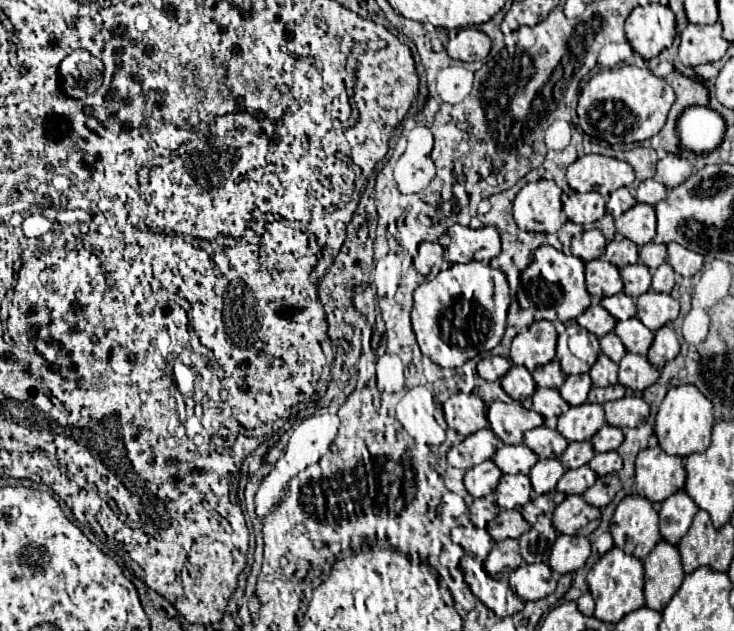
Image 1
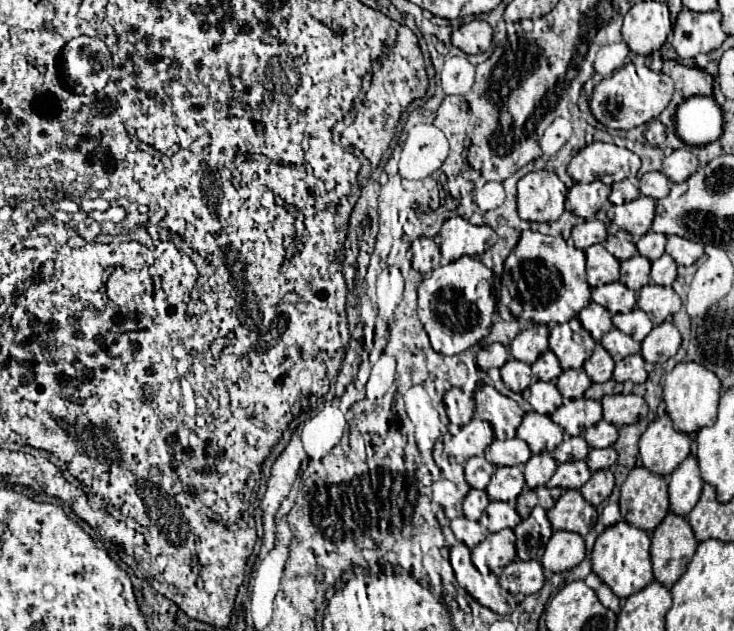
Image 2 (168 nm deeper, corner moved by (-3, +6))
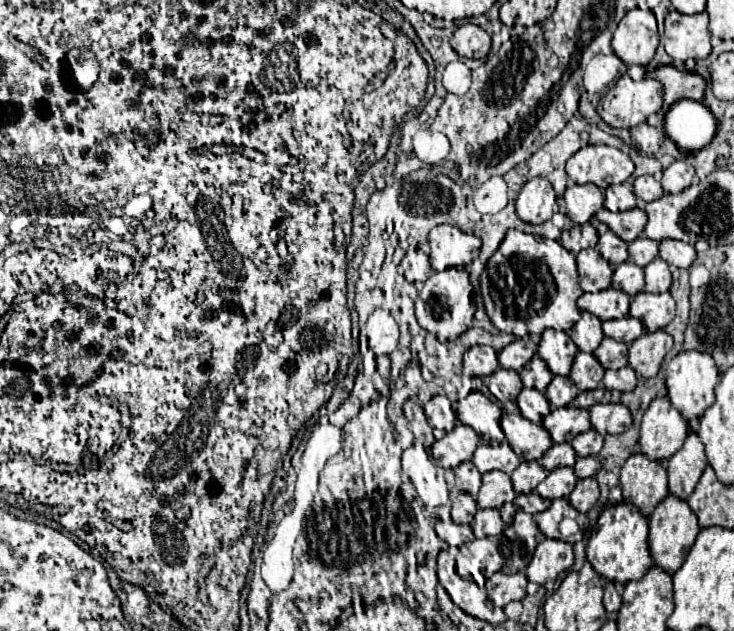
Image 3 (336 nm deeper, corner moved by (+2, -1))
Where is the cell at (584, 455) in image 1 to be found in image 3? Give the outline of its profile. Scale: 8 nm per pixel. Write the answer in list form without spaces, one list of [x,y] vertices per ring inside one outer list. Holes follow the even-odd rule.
[[[553,443],[551,449],[541,457],[543,469],[557,469],[557,467],[573,467],[575,465],[575,449],[569,443]]]

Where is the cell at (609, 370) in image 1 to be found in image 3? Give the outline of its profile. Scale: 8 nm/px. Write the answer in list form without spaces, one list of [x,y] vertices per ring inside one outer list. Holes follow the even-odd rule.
[[[579,351],[573,361],[569,377],[577,385],[579,391],[591,391],[591,389],[599,387],[603,373],[605,373],[605,369],[601,367],[601,363],[595,359],[593,353]]]

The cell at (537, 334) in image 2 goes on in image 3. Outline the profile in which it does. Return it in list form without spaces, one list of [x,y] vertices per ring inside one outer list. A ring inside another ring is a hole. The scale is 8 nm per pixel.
[[[515,339],[505,349],[499,351],[499,365],[503,369],[521,369],[537,351],[537,345],[529,339]]]

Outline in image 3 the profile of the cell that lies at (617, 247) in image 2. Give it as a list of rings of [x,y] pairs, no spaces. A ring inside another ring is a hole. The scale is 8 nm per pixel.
[[[605,231],[603,235],[599,235],[597,249],[605,257],[605,261],[609,261],[609,265],[619,265],[619,263],[627,261],[627,257],[629,257],[627,243],[611,231]]]

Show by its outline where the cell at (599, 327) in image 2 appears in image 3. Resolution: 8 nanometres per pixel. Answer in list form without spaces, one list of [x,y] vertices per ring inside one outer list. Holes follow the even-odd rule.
[[[581,311],[581,319],[571,329],[571,339],[581,351],[593,353],[599,347],[599,343],[603,341],[601,321],[595,315]]]

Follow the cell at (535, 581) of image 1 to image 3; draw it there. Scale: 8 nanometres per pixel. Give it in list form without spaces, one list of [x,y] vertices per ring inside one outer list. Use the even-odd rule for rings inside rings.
[[[495,573],[487,579],[487,597],[497,605],[505,607],[509,601],[521,601],[527,595],[527,577],[525,573]]]

